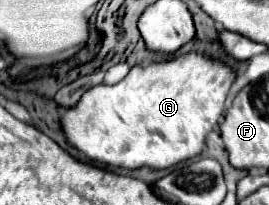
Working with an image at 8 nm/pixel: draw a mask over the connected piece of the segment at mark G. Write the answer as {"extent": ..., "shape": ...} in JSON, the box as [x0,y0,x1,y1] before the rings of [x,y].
{"extent":[61,52,235,168],"shape":[[[201,52],[179,54],[171,60],[151,62],[149,66],[133,66],[129,74],[117,84],[97,84],[89,88],[77,106],[63,114],[61,124],[69,142],[81,150],[89,160],[103,162],[117,168],[169,168],[183,160],[201,154],[205,136],[217,128],[225,110],[225,100],[235,82],[235,70],[217,58]]]}

